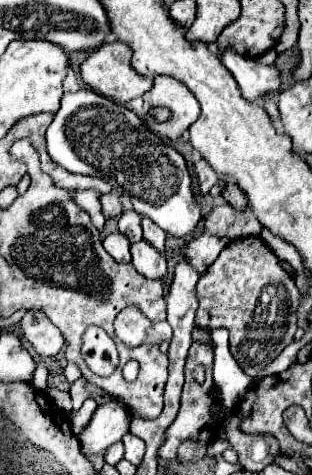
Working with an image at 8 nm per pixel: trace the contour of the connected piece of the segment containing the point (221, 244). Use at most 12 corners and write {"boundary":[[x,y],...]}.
{"boundary":[[210,233],[194,237],[184,259],[198,271],[218,259],[228,237]]}

